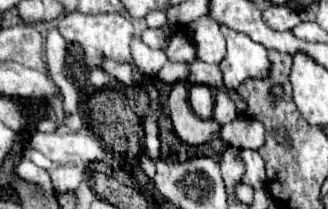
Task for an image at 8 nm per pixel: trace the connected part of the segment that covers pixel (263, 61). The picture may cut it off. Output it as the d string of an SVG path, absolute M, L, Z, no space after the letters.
M221 26L221 32L225 34L225 40L227 40L227 56L225 60L219 64L221 72L223 72L223 82L227 88L237 88L247 76L251 78L263 78L263 76L253 76L253 72L259 72L261 68L265 68L265 74L267 74L267 68L269 68L269 60L267 60L267 50L261 46L261 44L255 44L249 36L243 36L227 26Z

